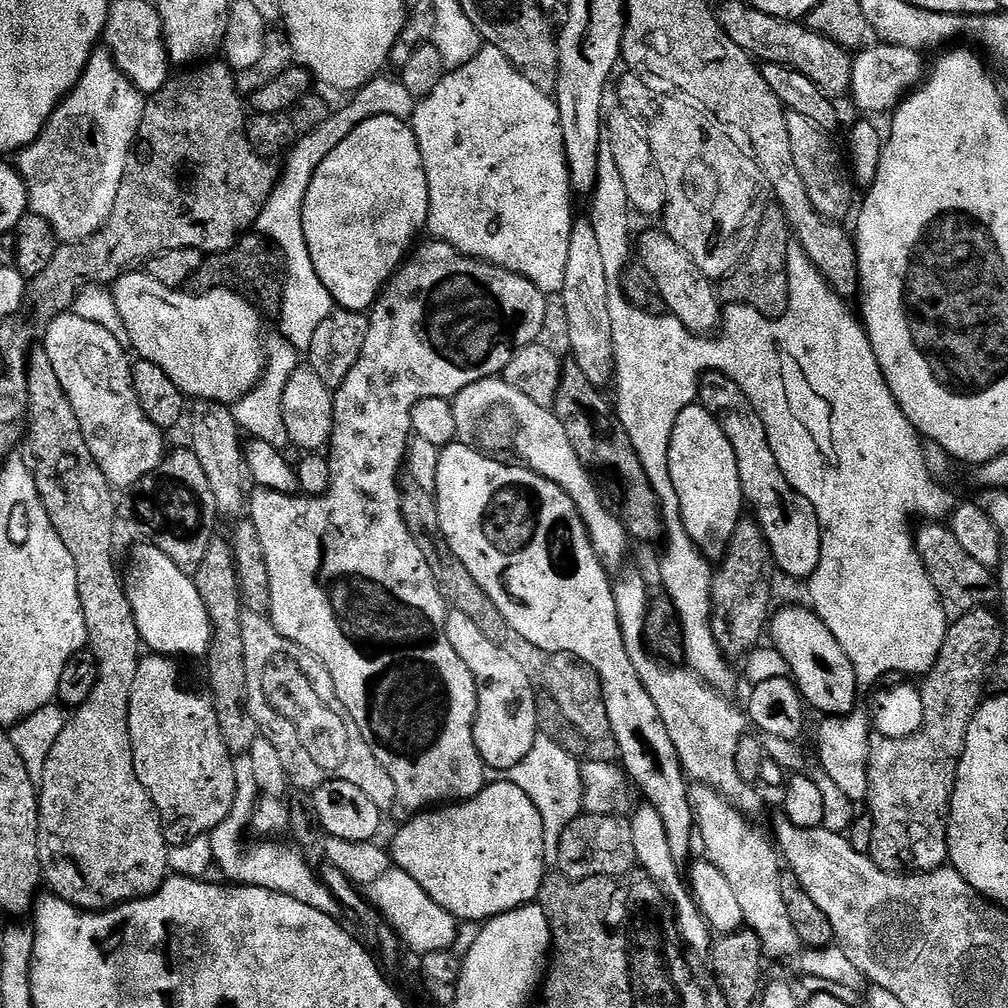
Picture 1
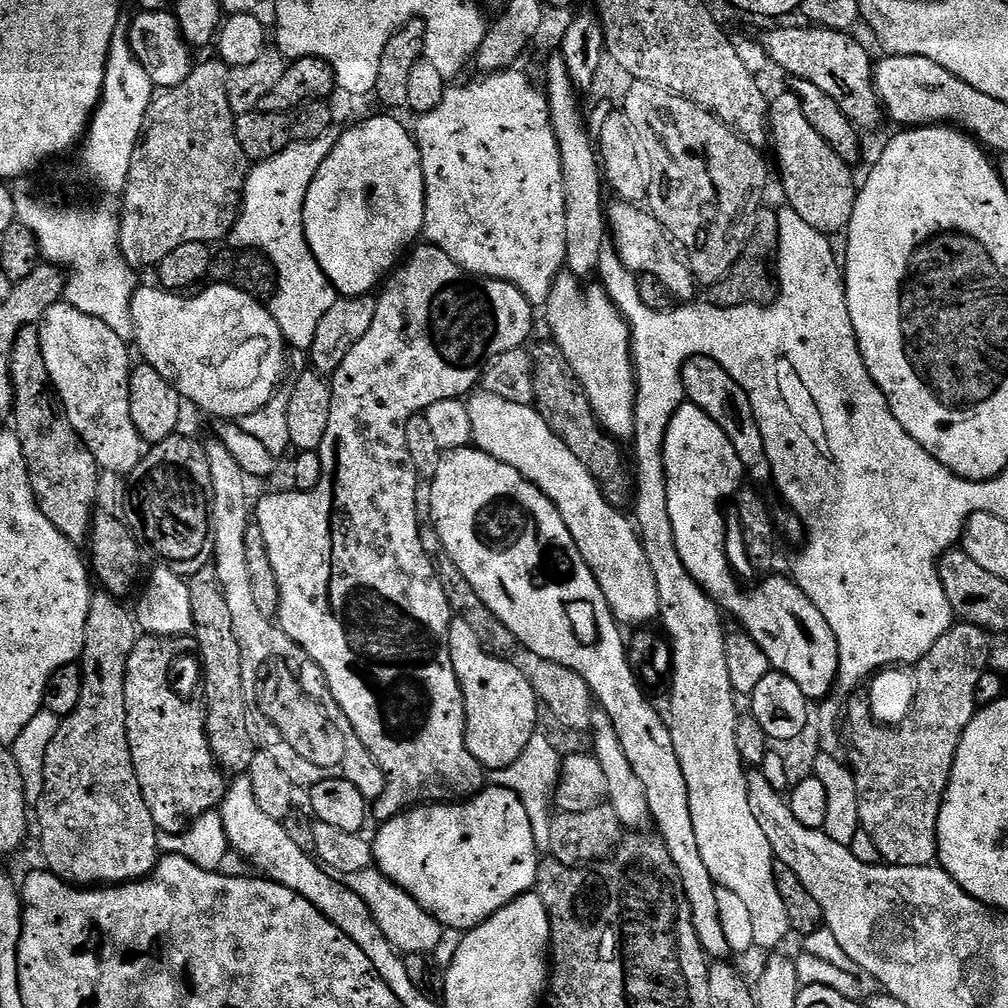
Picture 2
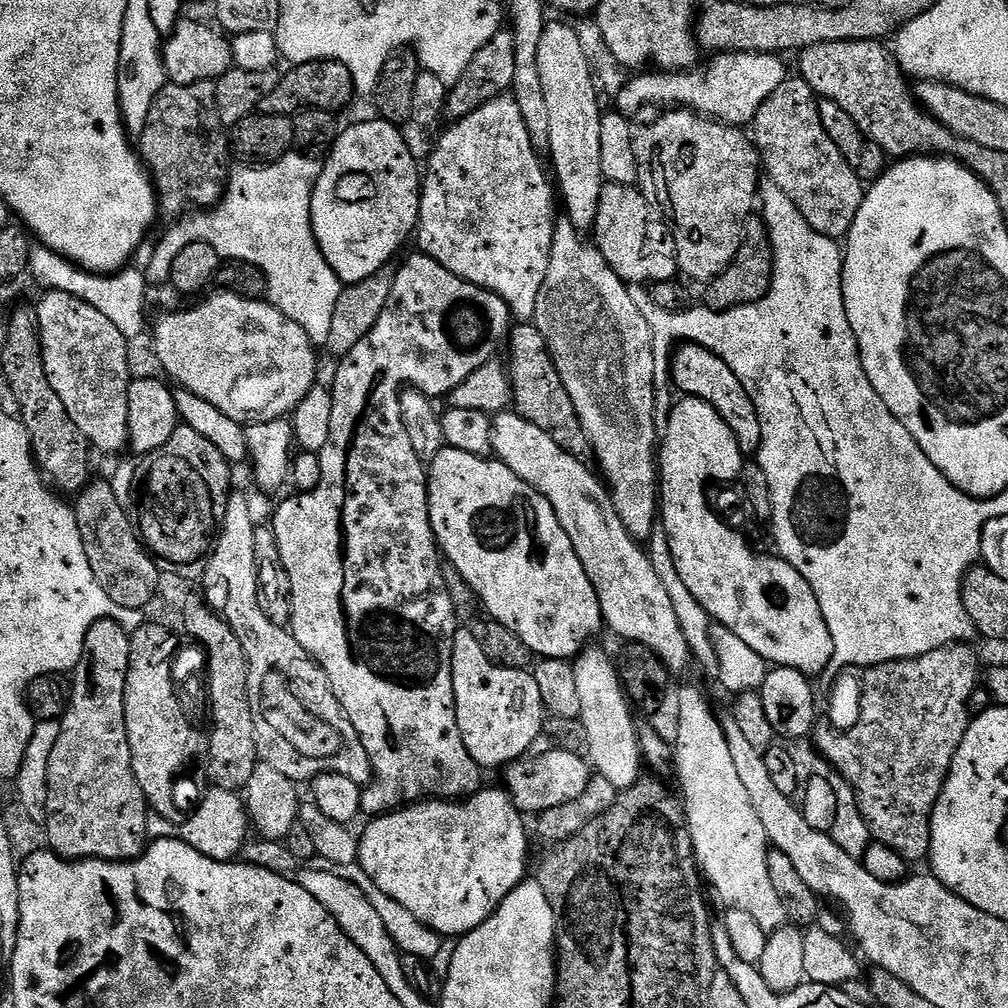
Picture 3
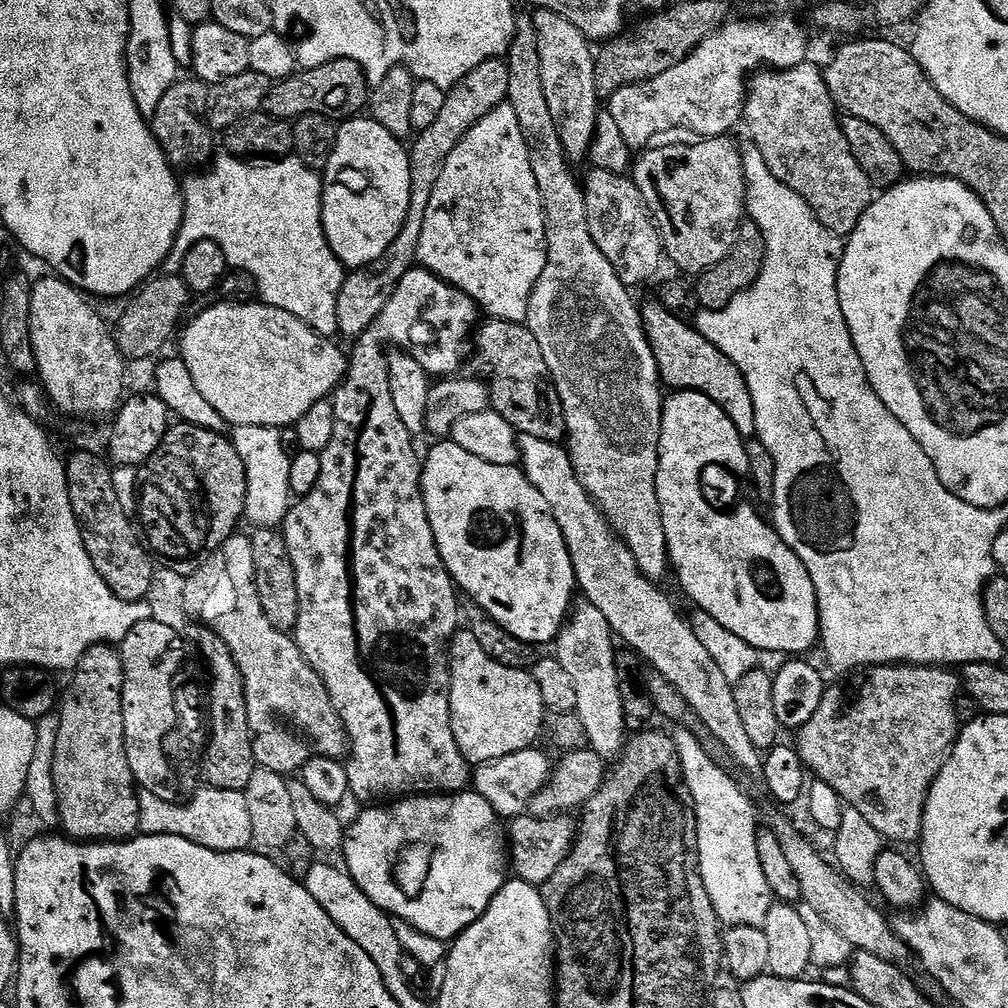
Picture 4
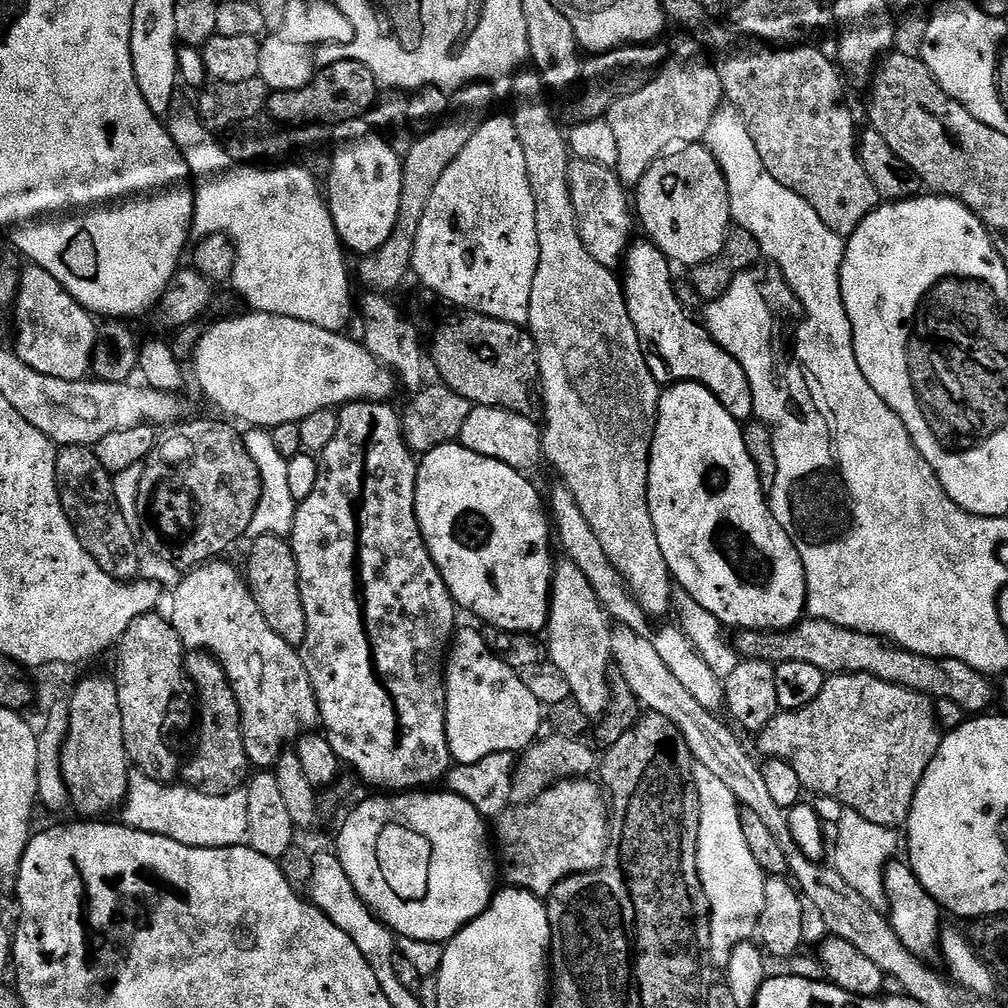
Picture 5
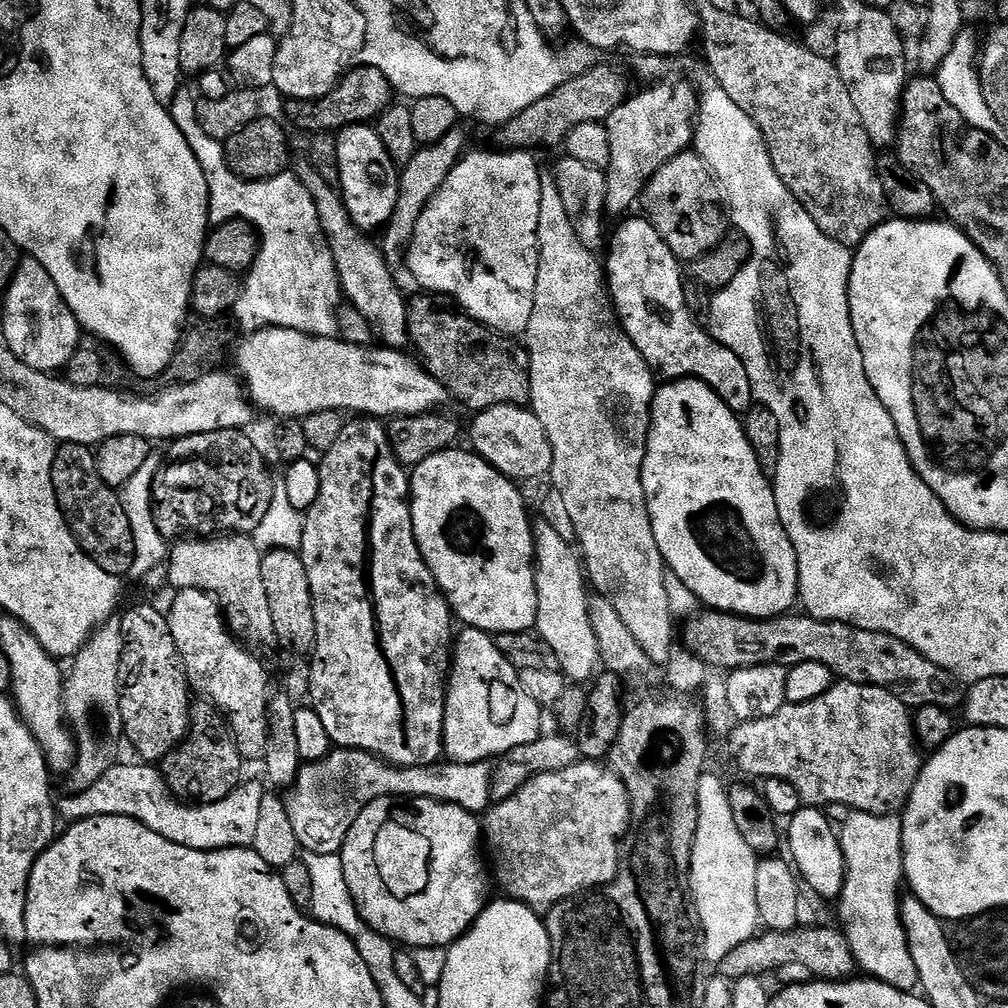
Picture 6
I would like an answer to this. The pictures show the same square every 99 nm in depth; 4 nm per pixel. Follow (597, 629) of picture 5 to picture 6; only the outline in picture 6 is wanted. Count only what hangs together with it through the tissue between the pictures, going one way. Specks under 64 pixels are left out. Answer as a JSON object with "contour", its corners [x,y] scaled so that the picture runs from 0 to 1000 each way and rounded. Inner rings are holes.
{"contour":[[[538,514],[529,519],[528,533],[534,585],[534,613],[530,626],[540,634],[542,641],[546,641],[546,645],[550,645],[550,649],[554,649],[556,666],[564,676],[586,676],[596,658],[593,633],[589,633],[589,621],[585,621],[585,580],[576,549]]]}

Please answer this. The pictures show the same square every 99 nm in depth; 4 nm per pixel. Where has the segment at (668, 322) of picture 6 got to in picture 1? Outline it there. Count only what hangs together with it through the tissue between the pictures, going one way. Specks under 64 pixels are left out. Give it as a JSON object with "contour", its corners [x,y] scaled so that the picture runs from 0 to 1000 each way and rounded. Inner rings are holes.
{"contour":[[[714,367],[695,373],[692,399],[716,423],[720,435],[724,435],[724,442],[728,442],[732,474],[736,478],[741,503],[744,508],[746,504],[745,511],[758,527],[769,563],[794,577],[801,576],[813,557],[813,519],[808,502],[780,478],[768,454],[768,446],[764,446],[752,407],[748,407],[744,395],[740,395],[733,383]]]}

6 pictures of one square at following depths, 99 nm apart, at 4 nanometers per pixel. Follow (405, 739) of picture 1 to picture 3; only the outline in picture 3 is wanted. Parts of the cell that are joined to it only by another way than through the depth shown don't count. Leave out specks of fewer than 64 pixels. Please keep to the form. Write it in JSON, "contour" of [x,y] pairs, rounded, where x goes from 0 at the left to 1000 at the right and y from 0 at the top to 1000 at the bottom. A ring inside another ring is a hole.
{"contour":[[[412,252],[401,263],[393,266],[393,275],[391,276],[391,288],[387,288],[387,296],[383,300],[383,308],[379,308],[379,312],[375,315],[375,319],[371,319],[371,327],[367,327],[367,331],[363,331],[363,335],[359,335],[359,339],[355,339],[355,343],[351,343],[351,347],[347,347],[347,351],[336,354],[333,365],[333,374],[327,378],[329,386],[329,394],[331,395],[331,412],[327,414],[327,438],[323,438],[323,442],[315,450],[317,453],[317,461],[319,462],[319,478],[315,478],[315,482],[311,488],[299,488],[290,490],[287,496],[282,496],[274,504],[274,509],[270,512],[268,523],[276,538],[276,550],[280,550],[280,562],[284,562],[284,569],[288,573],[288,589],[290,590],[290,614],[288,616],[288,626],[290,632],[299,639],[302,644],[310,650],[310,654],[316,659],[319,666],[323,669],[323,673],[327,677],[327,681],[331,685],[331,688],[335,692],[335,696],[339,700],[339,704],[345,709],[345,714],[351,720],[351,724],[355,724],[355,732],[359,732],[359,740],[363,740],[363,748],[369,757],[369,775],[360,779],[357,787],[357,805],[365,812],[372,812],[387,806],[392,806],[395,802],[400,802],[406,798],[424,795],[426,792],[431,794],[442,794],[445,796],[455,796],[463,791],[471,790],[477,785],[476,769],[478,763],[474,756],[470,756],[470,752],[466,752],[466,744],[462,744],[462,740],[458,736],[458,728],[454,724],[454,712],[452,711],[452,697],[450,696],[450,673],[448,672],[448,634],[454,622],[452,606],[446,597],[446,589],[442,585],[442,577],[438,573],[438,549],[433,538],[433,531],[429,525],[427,518],[427,502],[425,501],[425,470],[423,467],[422,457],[415,454],[415,450],[411,450],[411,442],[407,442],[407,435],[403,432],[403,423],[399,423],[399,407],[397,406],[397,391],[399,386],[404,383],[413,385],[417,389],[422,389],[430,395],[443,394],[444,390],[449,389],[458,379],[462,379],[462,375],[466,375],[466,371],[470,371],[470,367],[474,367],[474,363],[478,363],[482,359],[486,359],[492,352],[492,348],[497,348],[498,342],[505,336],[506,326],[510,321],[508,309],[502,304],[502,300],[498,300],[498,296],[494,296],[494,292],[490,292],[486,288],[482,288],[478,284],[470,284],[470,280],[462,280],[458,276],[454,276],[454,272],[446,272],[446,268],[442,268],[442,264],[438,264],[435,260],[431,260],[431,256],[420,252]]]}

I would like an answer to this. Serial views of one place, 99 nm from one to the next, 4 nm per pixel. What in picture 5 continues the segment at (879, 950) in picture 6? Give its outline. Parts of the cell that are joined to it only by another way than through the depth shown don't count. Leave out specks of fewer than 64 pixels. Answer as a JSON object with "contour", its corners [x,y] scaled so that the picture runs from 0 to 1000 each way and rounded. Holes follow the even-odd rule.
{"contour":[[[837,805],[833,817],[828,818],[829,825],[829,854],[827,860],[859,895],[863,895],[868,901],[878,900],[880,889],[879,879],[877,878],[877,865],[881,858],[890,852],[889,844],[894,844],[895,833],[891,828],[890,822],[871,819],[850,806]]]}

